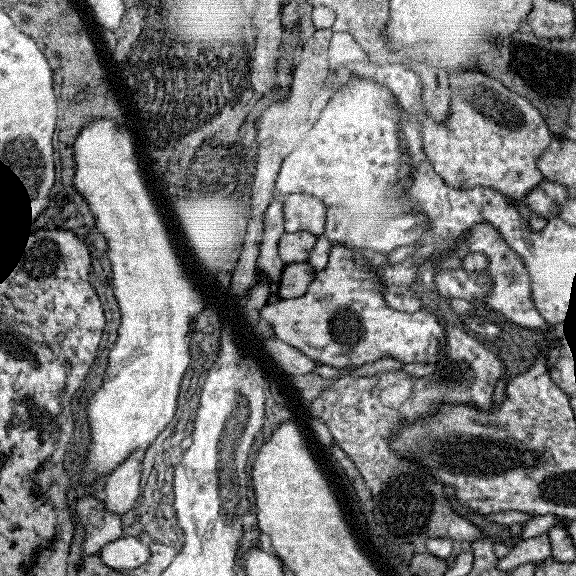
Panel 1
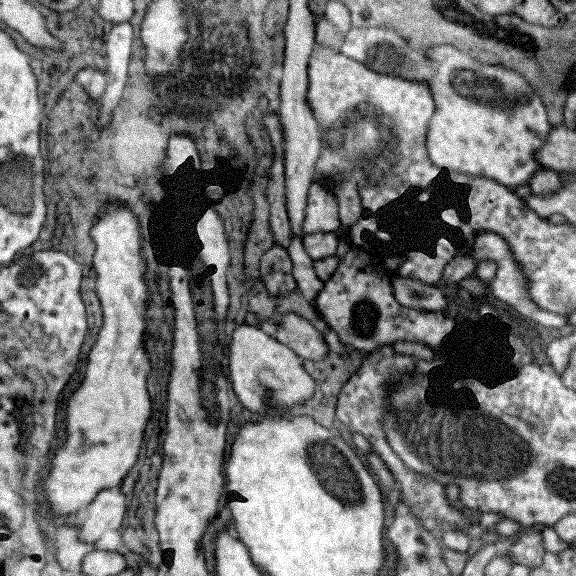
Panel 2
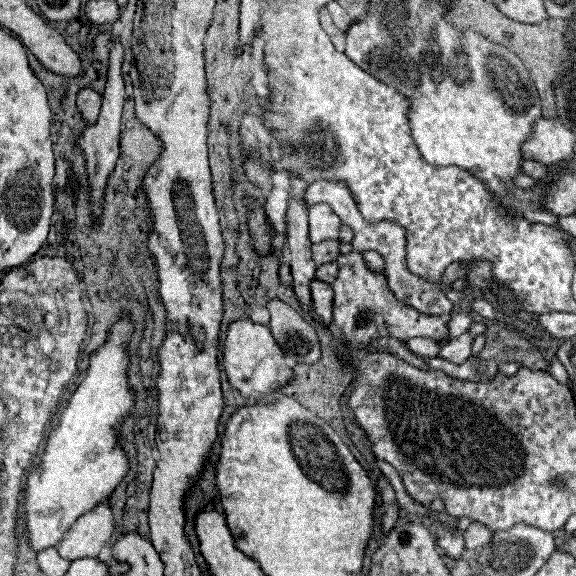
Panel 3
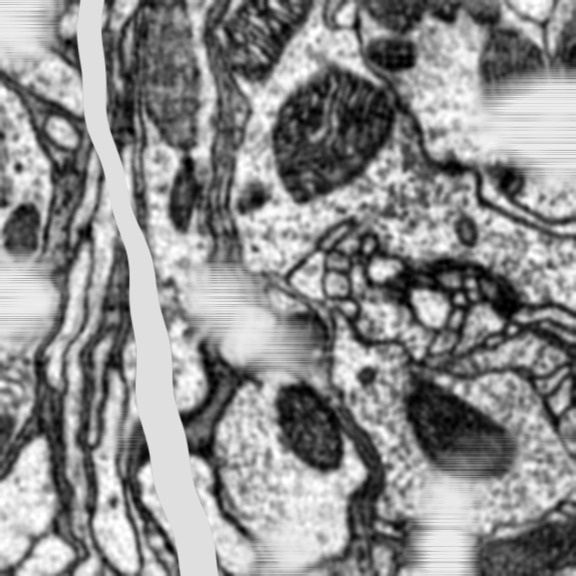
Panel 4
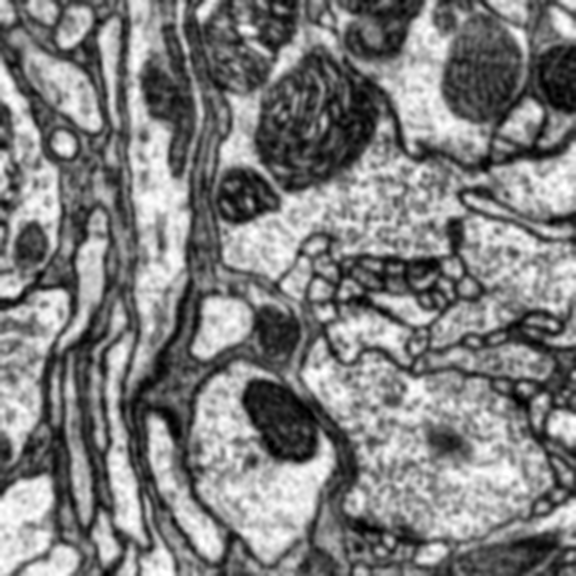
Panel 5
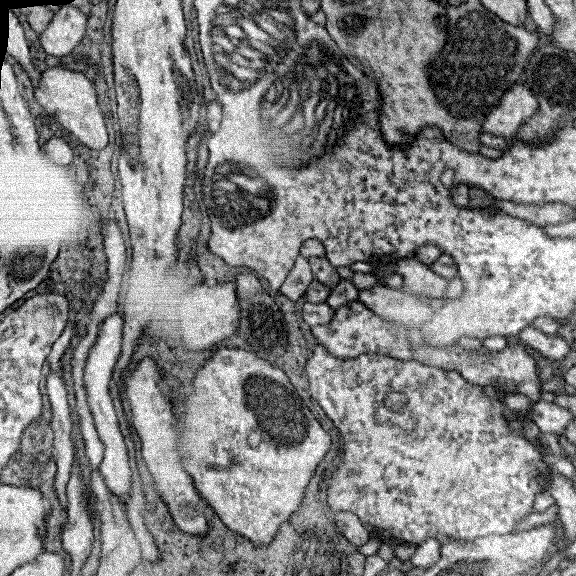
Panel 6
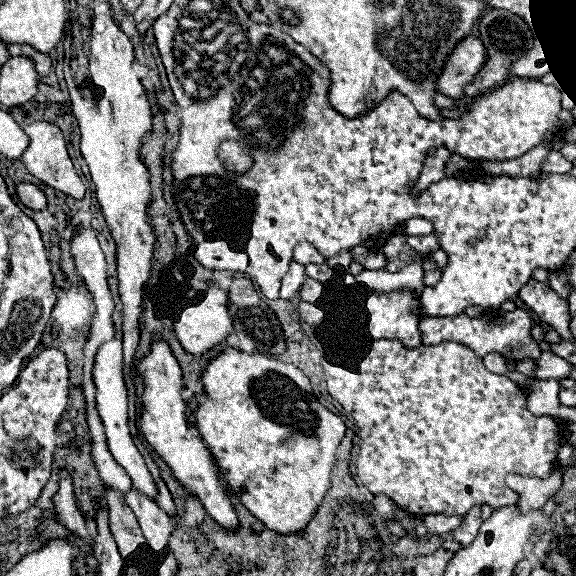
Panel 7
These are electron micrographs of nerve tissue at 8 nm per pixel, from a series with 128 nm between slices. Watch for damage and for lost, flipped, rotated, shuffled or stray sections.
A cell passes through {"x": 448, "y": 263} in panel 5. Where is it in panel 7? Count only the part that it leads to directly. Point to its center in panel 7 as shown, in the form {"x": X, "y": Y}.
{"x": 424, "y": 245}

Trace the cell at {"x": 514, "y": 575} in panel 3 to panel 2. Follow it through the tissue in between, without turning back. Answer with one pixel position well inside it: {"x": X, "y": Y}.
{"x": 529, "y": 551}

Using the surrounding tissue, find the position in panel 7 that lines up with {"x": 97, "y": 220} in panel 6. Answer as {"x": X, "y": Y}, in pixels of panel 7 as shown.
{"x": 88, "y": 256}

